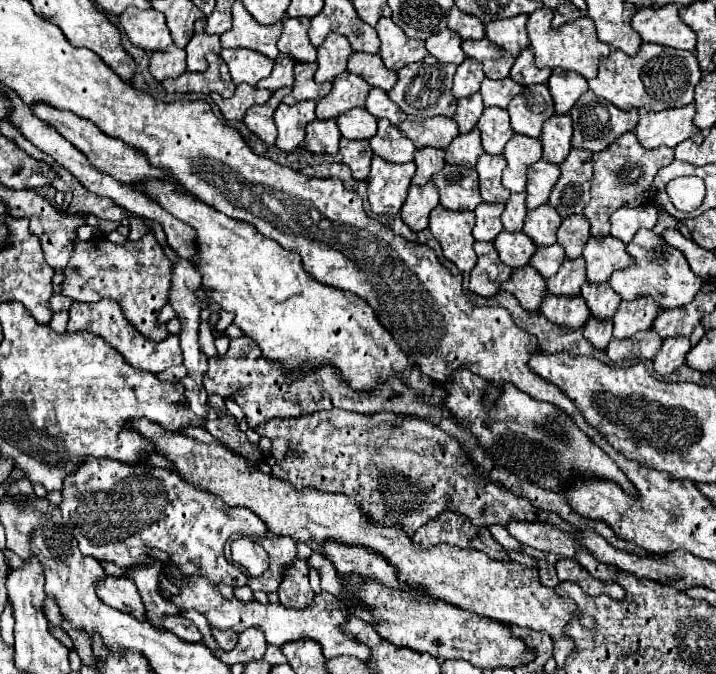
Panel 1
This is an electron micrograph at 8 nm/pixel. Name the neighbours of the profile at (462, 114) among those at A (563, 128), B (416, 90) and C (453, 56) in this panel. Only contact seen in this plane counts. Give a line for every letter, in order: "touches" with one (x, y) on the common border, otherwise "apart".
A: apart
B: touches (455, 109)
C: apart

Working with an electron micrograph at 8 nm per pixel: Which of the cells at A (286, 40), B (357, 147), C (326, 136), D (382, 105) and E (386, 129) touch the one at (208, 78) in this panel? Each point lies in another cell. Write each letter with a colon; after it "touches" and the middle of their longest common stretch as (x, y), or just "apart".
A: apart
B: apart
C: apart
D: apart
E: apart

